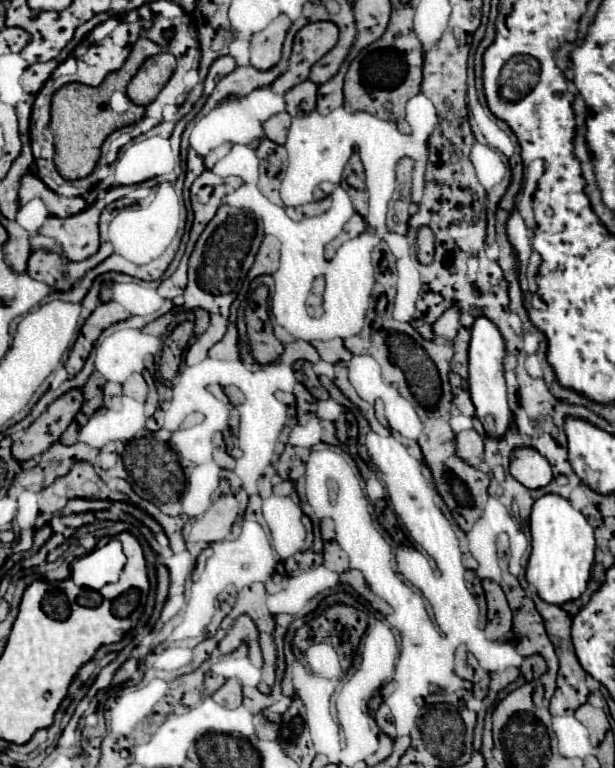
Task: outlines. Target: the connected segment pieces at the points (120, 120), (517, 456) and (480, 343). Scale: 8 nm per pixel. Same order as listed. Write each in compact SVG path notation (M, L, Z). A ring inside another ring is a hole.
M142 36L138 38L136 46L132 48L132 54L128 56L128 60L124 62L124 66L112 74L108 74L108 78L98 86L98 88L86 88L80 84L66 84L62 86L54 98L52 98L52 120L50 120L50 130L54 134L54 146L56 146L56 156L54 156L54 164L60 172L62 178L66 180L78 180L78 178L86 178L98 158L100 158L100 146L102 142L118 128L128 126L138 122L144 116L144 108L142 106L130 106L124 114L116 114L110 106L108 106L108 98L112 96L114 90L126 90L126 84L130 82L130 78L138 72L138 68L142 66L142 62L150 56L156 56L162 52L162 46L154 44L150 38Z
M516 446L516 450L512 450L510 474L532 490L542 488L552 480L552 468L548 460L530 446Z
M476 318L472 324L472 338L470 338L470 394L472 402L476 406L476 414L480 422L484 424L488 436L500 438L508 426L510 426L510 410L508 410L508 398L506 398L506 380L504 380L504 338L498 330L498 326L490 318Z

